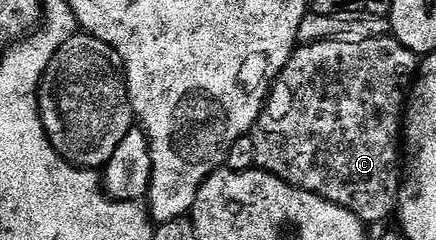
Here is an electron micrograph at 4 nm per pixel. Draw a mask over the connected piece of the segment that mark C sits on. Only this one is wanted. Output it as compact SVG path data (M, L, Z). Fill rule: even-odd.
M360 38L358 40L332 40L330 42L309 42L300 45L285 64L285 68L275 79L271 93L267 95L267 104L261 116L255 121L255 129L251 131L255 149L255 166L277 176L291 186L301 188L305 192L313 192L349 212L353 212L364 224L383 222L396 213L399 205L399 188L401 185L401 127L405 121L405 103L409 98L409 87L417 74L417 55L405 48L394 38Z

